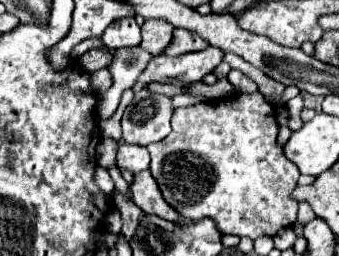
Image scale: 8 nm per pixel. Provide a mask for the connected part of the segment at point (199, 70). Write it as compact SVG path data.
M208 46L200 52L188 52L176 58L166 56L154 56L146 70L138 76L138 82L132 86L135 93L150 82L164 82L166 78L178 78L182 84L202 80L208 72L214 72L214 68L224 60L224 52L220 48Z

